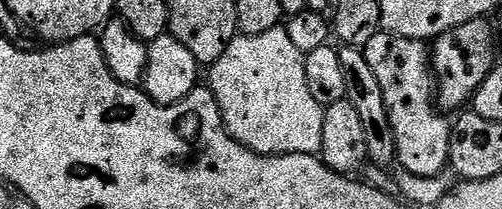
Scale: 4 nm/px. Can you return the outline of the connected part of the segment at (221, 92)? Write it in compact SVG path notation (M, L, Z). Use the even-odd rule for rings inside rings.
M284 26L270 29L258 35L238 33L227 45L227 53L219 57L209 68L207 86L213 92L221 110L221 116L230 137L251 149L257 155L316 155L320 156L323 145L323 117L325 108L311 97L307 86L305 54L295 49L288 30Z

